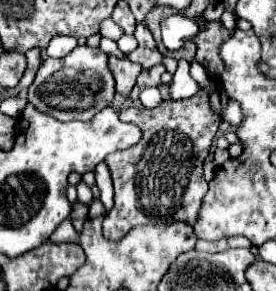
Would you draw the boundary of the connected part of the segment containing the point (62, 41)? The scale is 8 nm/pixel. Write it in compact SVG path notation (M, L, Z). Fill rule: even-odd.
M55 36L55 38L49 42L47 56L51 56L51 58L67 56L75 46L77 46L77 38L71 38L71 36Z

